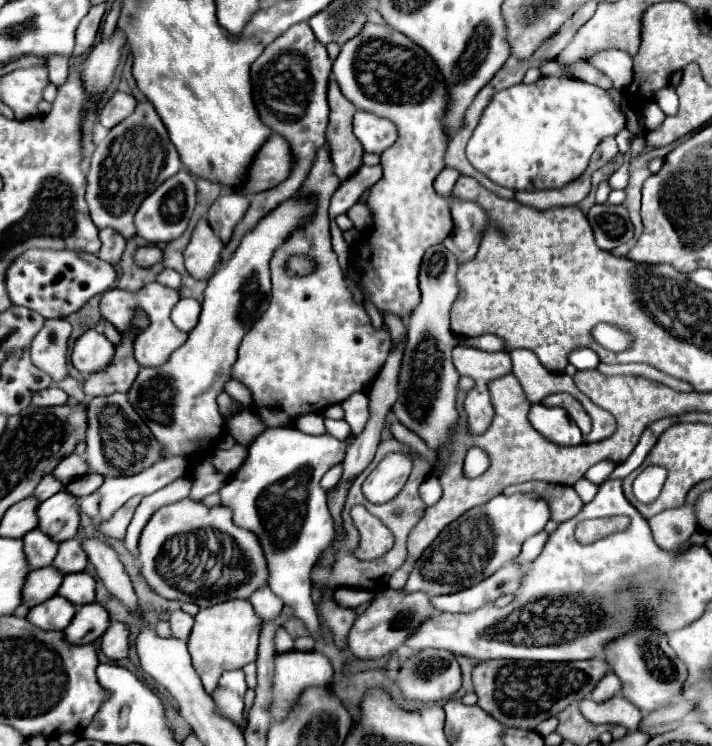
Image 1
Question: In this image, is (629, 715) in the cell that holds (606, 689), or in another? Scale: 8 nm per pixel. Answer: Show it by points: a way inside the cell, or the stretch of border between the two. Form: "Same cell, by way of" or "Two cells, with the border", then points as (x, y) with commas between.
Two cells, with the border (589, 697), (594, 702), (601, 704), (602, 702), (607, 702), (608, 700), (614, 699), (615, 697), (617, 697), (619, 693), (621, 693)

